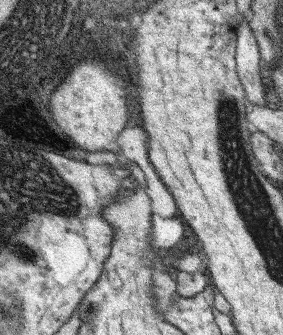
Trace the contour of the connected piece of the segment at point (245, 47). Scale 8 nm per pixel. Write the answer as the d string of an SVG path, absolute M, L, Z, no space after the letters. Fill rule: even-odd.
M241 19L236 27L234 61L248 101L262 107L266 101L260 83L260 49L256 35L249 29L248 19Z

